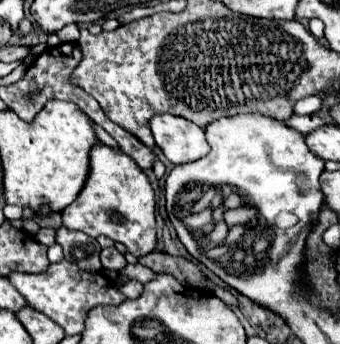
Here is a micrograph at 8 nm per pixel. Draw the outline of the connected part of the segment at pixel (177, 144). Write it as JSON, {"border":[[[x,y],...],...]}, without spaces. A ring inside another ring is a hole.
{"border":[[[157,114],[151,120],[151,130],[157,146],[161,148],[165,158],[173,164],[195,162],[209,152],[203,128],[195,126],[193,122],[187,122],[185,118]]]}

